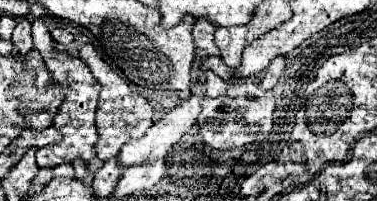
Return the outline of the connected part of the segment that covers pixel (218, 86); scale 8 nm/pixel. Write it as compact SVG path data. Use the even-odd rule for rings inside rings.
M212 71L206 73L206 95L208 97L220 97L220 95L226 95L226 89L228 89L228 83L220 77L216 77Z

